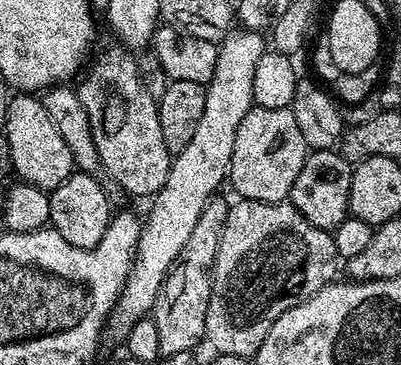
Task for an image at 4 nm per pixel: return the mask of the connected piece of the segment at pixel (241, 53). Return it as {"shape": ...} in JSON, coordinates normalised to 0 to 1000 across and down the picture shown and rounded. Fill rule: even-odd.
{"shape":[[[608,77],[594,85],[594,93],[574,90],[549,118],[536,208],[526,208],[526,219],[511,236],[516,285],[506,296],[496,351],[486,351],[486,373],[476,373],[466,405],[456,405],[456,416],[439,422],[424,441],[416,493],[379,545],[382,567],[374,570],[372,589],[359,589],[342,699],[332,707],[332,734],[322,742],[309,784],[302,786],[302,805],[292,814],[292,830],[282,836],[277,868],[267,882],[269,901],[282,901],[282,915],[294,932],[319,926],[332,890],[379,852],[382,836],[392,827],[392,808],[401,800],[401,781],[421,753],[421,734],[446,701],[456,668],[466,668],[466,658],[476,649],[476,636],[486,627],[506,570],[521,556],[524,542],[549,523],[541,518],[549,515],[551,499],[556,510],[564,496],[576,449],[576,416],[586,416],[586,362],[596,362],[596,337],[606,332],[606,318],[616,318],[616,307],[636,288],[631,277],[636,186],[643,184],[653,153],[666,145],[666,104],[658,90]]]}

